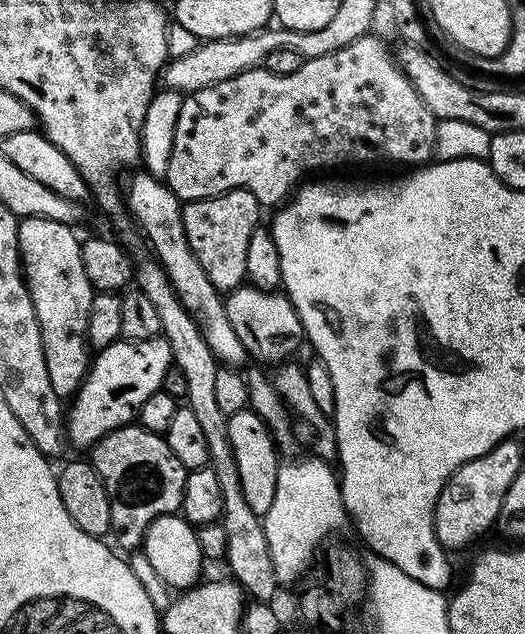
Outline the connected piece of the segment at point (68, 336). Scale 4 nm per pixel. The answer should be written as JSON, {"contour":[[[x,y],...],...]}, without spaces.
{"contour":[[[25,217],[17,224],[17,247],[21,251],[21,270],[25,288],[35,305],[39,321],[43,357],[51,377],[51,389],[65,401],[77,394],[91,366],[87,338],[87,313],[91,313],[94,290],[83,273],[82,240],[68,223],[43,217]]]}

